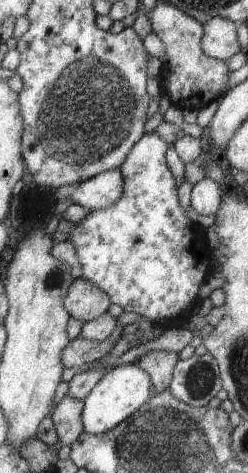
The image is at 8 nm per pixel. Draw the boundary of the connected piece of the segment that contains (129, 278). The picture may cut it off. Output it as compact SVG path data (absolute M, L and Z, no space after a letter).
M158 131L146 133L121 167L126 179L126 195L110 209L94 210L86 221L69 231L69 240L76 245L78 259L82 261L82 277L109 293L111 301L124 311L139 313L154 325L188 321L192 309L201 303L200 287L214 269L212 250L206 245L200 227L188 217L178 199L178 183L166 163L170 147L172 144L162 139Z

